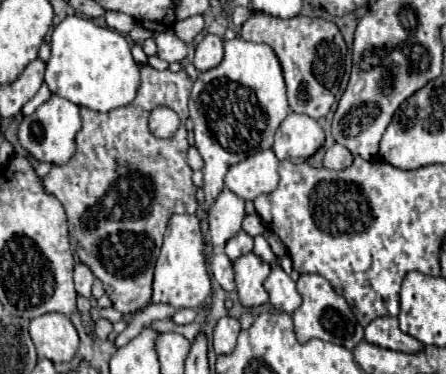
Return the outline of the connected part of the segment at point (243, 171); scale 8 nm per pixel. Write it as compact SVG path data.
M271 149L259 151L251 157L247 157L245 161L229 167L225 185L233 193L241 195L241 199L253 201L261 193L275 191L275 187L279 183L277 165L279 165L279 159L275 157L275 153Z

